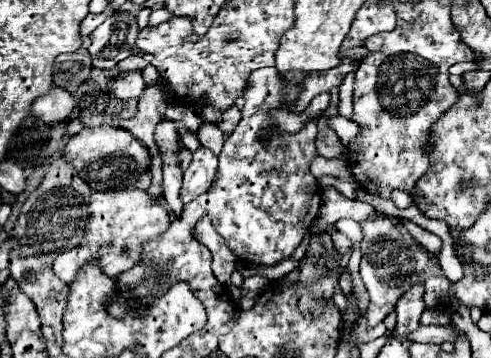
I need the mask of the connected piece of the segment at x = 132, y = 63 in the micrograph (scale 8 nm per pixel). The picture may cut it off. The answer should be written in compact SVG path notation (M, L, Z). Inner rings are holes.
M131 54L127 60L123 60L121 64L117 64L119 70L127 72L127 70L143 70L147 66L147 62L143 58L137 58L137 54Z

